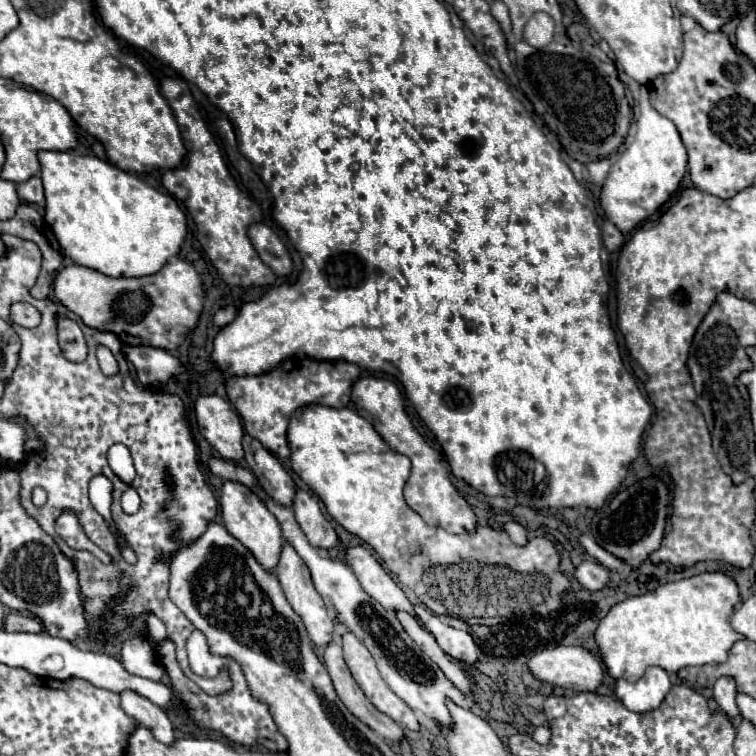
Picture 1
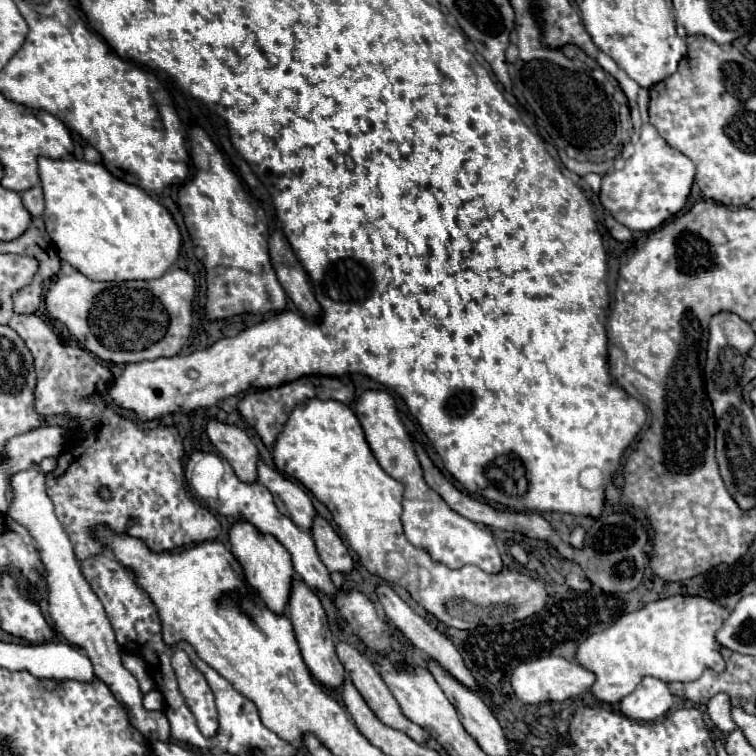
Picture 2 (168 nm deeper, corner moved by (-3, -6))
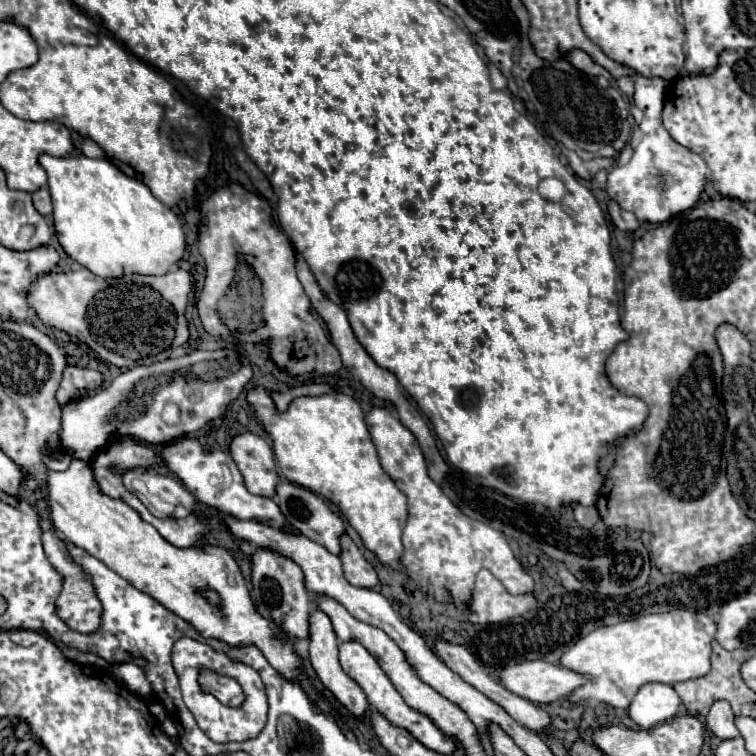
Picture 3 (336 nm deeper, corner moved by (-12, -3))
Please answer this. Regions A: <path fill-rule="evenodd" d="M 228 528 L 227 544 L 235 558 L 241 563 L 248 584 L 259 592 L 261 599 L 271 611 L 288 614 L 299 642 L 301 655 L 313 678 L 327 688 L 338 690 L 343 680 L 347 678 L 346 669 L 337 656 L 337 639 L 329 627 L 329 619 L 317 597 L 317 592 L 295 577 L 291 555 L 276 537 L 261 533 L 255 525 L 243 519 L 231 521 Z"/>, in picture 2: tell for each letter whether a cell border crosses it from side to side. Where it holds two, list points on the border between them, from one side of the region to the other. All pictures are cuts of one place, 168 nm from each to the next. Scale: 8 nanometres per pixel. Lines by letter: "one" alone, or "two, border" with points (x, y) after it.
A: two, border (294, 576), (285, 606), (287, 612)

